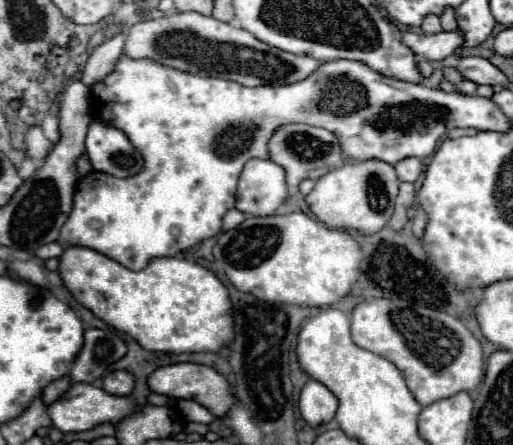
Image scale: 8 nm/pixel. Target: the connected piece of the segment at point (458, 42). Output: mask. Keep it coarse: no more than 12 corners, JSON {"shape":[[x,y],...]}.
{"shape":[[460,29],[404,33],[404,45],[432,61],[450,57],[464,43]]}

